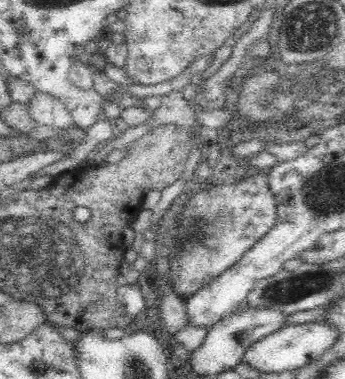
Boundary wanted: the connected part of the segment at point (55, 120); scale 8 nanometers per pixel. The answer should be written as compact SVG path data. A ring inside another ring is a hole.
M36 92L27 107L36 126L51 126L56 130L75 127L74 119L70 116L67 107L52 95Z

